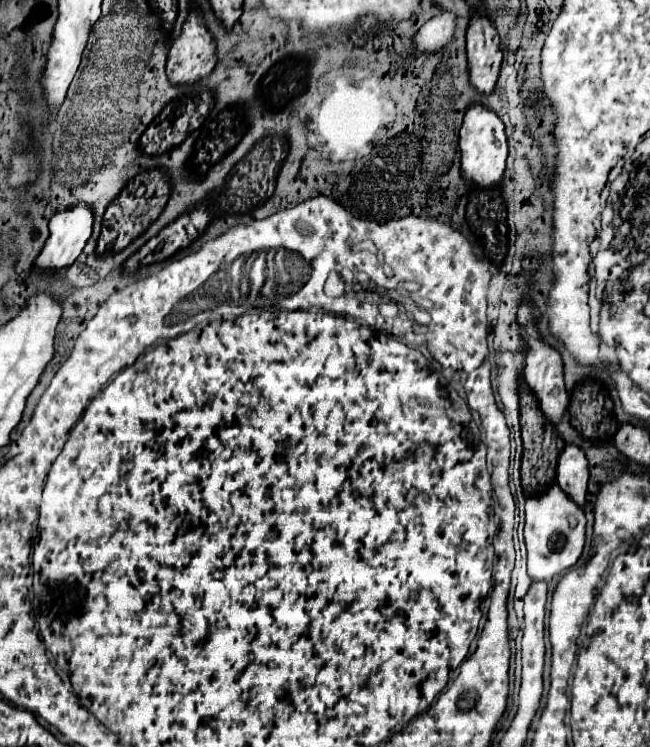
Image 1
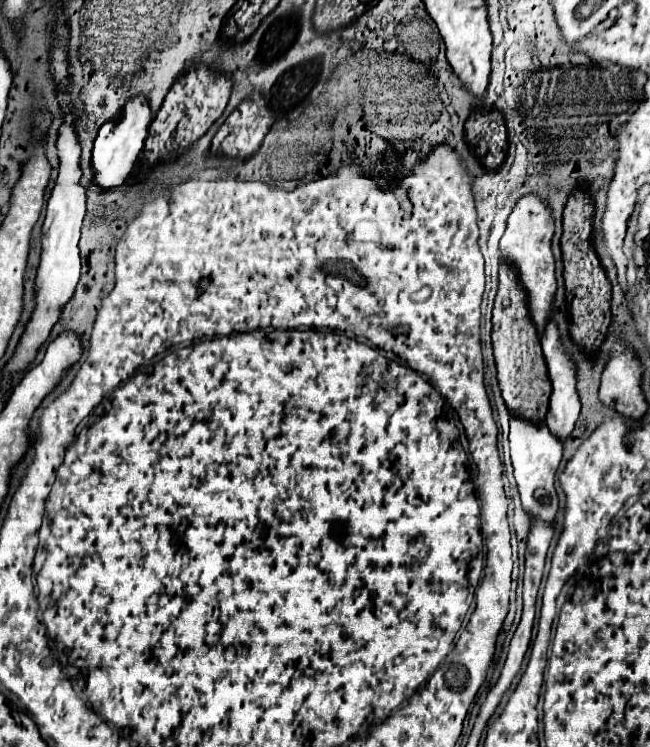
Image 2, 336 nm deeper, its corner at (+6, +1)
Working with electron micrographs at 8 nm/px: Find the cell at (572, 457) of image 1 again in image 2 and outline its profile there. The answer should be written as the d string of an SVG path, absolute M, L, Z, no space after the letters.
M550 319L550 327L546 327L546 335L542 335L542 351L544 351L544 359L546 359L546 365L548 365L548 375L550 375L550 381L552 381L552 397L550 397L550 409L548 409L548 415L546 415L546 427L550 429L550 433L554 437L558 437L560 441L568 439L568 435L574 431L574 425L578 421L578 415L580 415L580 401L578 401L578 393L576 393L576 371L574 371L574 365L570 361L570 357L566 355L562 343L560 343L560 335L558 335L558 329L554 325L554 319Z

